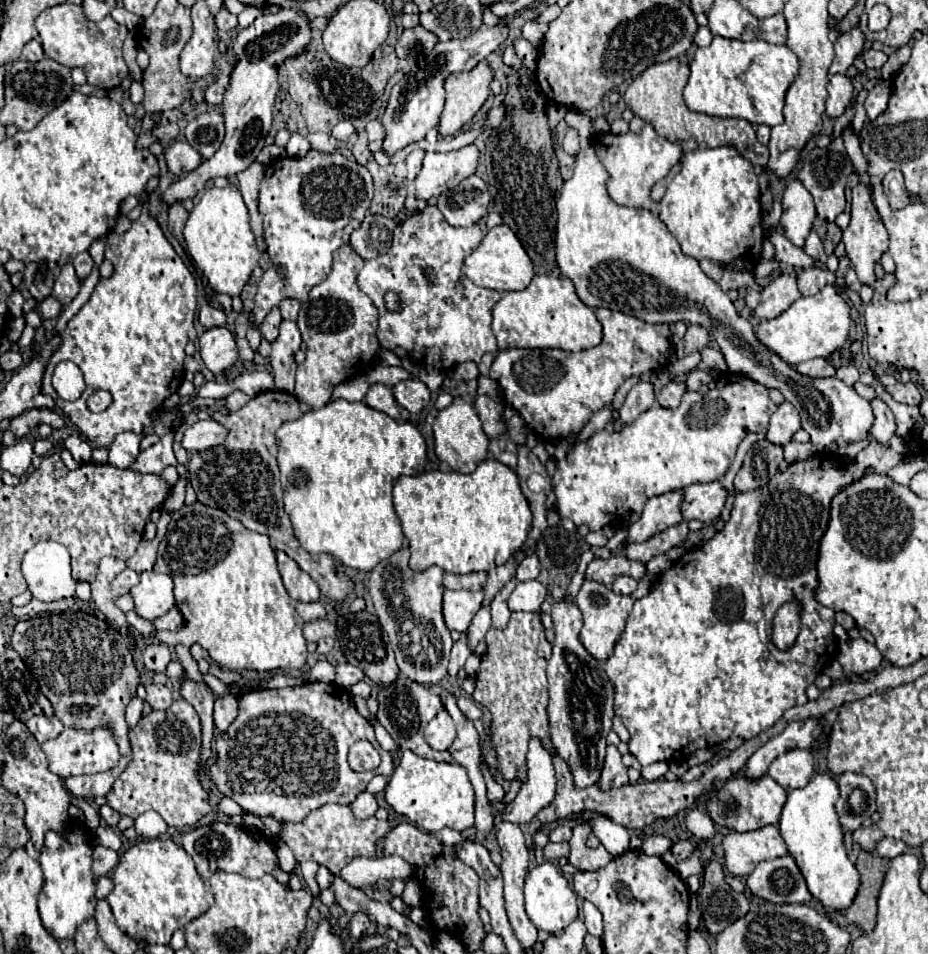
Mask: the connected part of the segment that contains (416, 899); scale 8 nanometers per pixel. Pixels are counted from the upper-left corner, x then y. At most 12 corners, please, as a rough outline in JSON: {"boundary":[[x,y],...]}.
{"boundary":[[416,879],[406,883],[402,901],[408,907],[422,903],[422,885]]}

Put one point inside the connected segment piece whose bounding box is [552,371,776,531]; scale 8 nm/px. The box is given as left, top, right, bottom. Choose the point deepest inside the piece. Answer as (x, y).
(603, 478)

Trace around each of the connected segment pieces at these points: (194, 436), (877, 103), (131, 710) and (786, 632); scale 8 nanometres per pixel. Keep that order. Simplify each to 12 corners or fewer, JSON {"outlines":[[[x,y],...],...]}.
{"outlines":[[[214,419],[184,431],[186,451],[222,445],[230,431]],[[878,83],[866,97],[864,109],[874,121],[888,103],[890,83]],[[138,697],[126,707],[126,721],[130,727],[138,723],[144,701]],[[788,601],[772,623],[772,643],[786,651],[800,633],[802,605]]]}

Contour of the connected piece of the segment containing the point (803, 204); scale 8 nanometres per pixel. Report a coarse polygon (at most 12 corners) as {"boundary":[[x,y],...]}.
{"boundary":[[798,179],[786,185],[780,223],[804,247],[816,217],[810,191]]}

